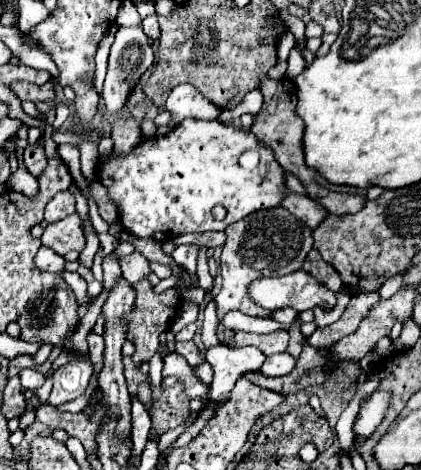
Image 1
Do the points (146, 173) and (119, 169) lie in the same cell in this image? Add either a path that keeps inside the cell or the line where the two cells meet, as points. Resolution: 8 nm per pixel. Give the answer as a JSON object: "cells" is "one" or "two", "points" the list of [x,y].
{"cells":"one","points":[[134,175],[127,164]]}

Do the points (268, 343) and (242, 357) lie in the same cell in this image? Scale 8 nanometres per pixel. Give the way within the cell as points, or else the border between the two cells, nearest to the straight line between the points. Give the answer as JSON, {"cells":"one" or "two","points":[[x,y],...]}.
{"cells":"two","points":[[237,347],[253,346],[255,347],[255,349],[261,350],[261,353],[264,353],[267,357]]}

